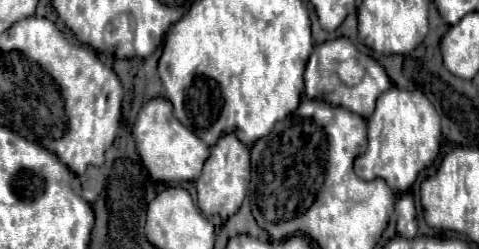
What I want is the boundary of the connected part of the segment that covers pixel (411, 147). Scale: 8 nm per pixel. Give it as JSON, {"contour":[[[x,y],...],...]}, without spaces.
{"contour":[[[391,86],[385,96],[380,96],[372,116],[367,120],[368,148],[354,161],[354,171],[364,180],[383,178],[391,190],[407,192],[423,170],[427,168],[441,144],[439,116],[423,92],[409,92]]]}

